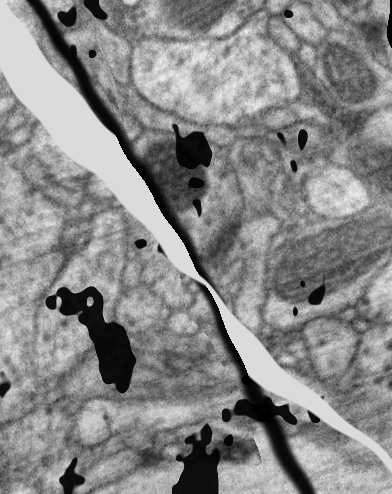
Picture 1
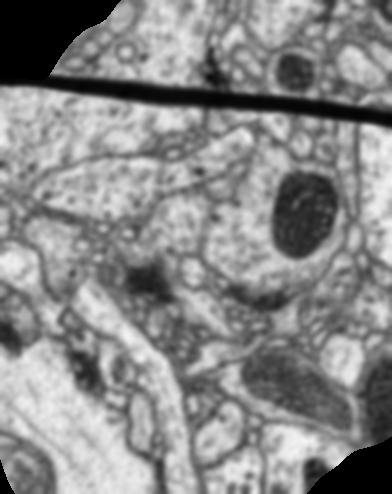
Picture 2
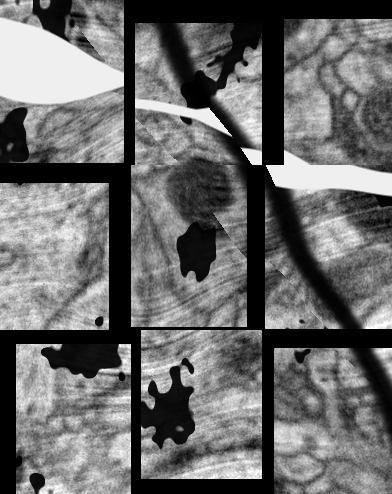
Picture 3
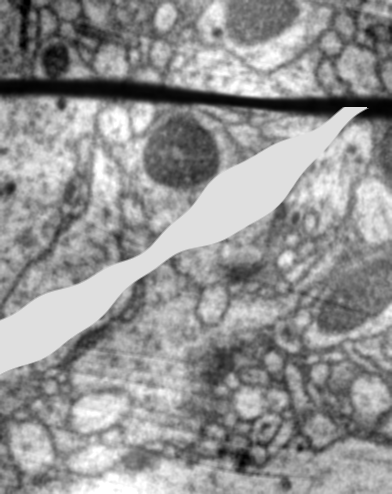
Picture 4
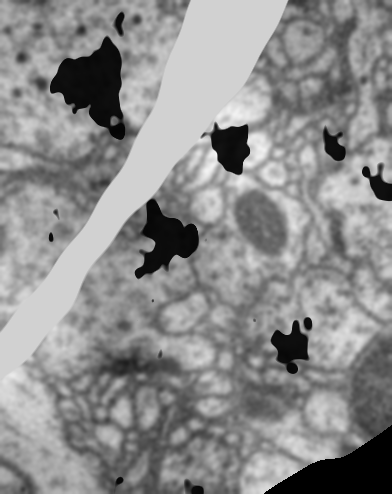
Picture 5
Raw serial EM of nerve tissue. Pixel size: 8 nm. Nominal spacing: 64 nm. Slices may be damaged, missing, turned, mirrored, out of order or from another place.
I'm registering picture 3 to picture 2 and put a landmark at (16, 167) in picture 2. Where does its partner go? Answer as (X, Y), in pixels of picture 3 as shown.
(46, 389)

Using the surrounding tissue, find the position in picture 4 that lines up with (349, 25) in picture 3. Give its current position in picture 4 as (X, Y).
(345, 18)

